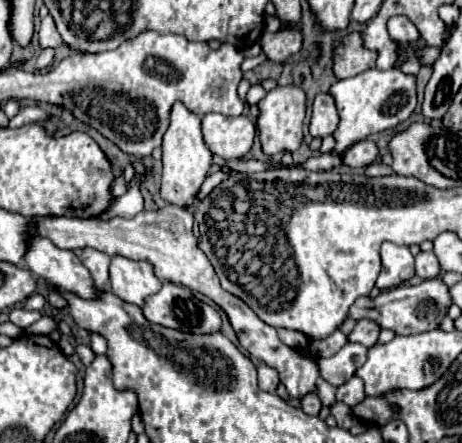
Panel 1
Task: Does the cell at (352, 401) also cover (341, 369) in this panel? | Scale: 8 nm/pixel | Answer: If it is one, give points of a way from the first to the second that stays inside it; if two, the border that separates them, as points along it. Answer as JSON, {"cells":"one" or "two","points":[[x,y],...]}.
{"cells":"two","points":[[335,388],[340,387],[340,385],[343,385],[344,383],[346,383],[346,381],[349,381],[353,376],[355,376]]}

